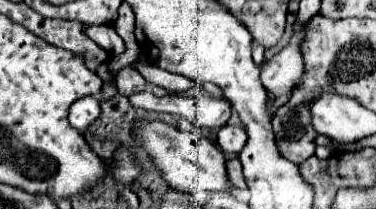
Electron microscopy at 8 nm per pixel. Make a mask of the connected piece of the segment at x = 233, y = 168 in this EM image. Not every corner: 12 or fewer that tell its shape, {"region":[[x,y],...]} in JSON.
{"region":[[228,160],[228,176],[236,188],[244,190],[246,182],[238,160]]}

